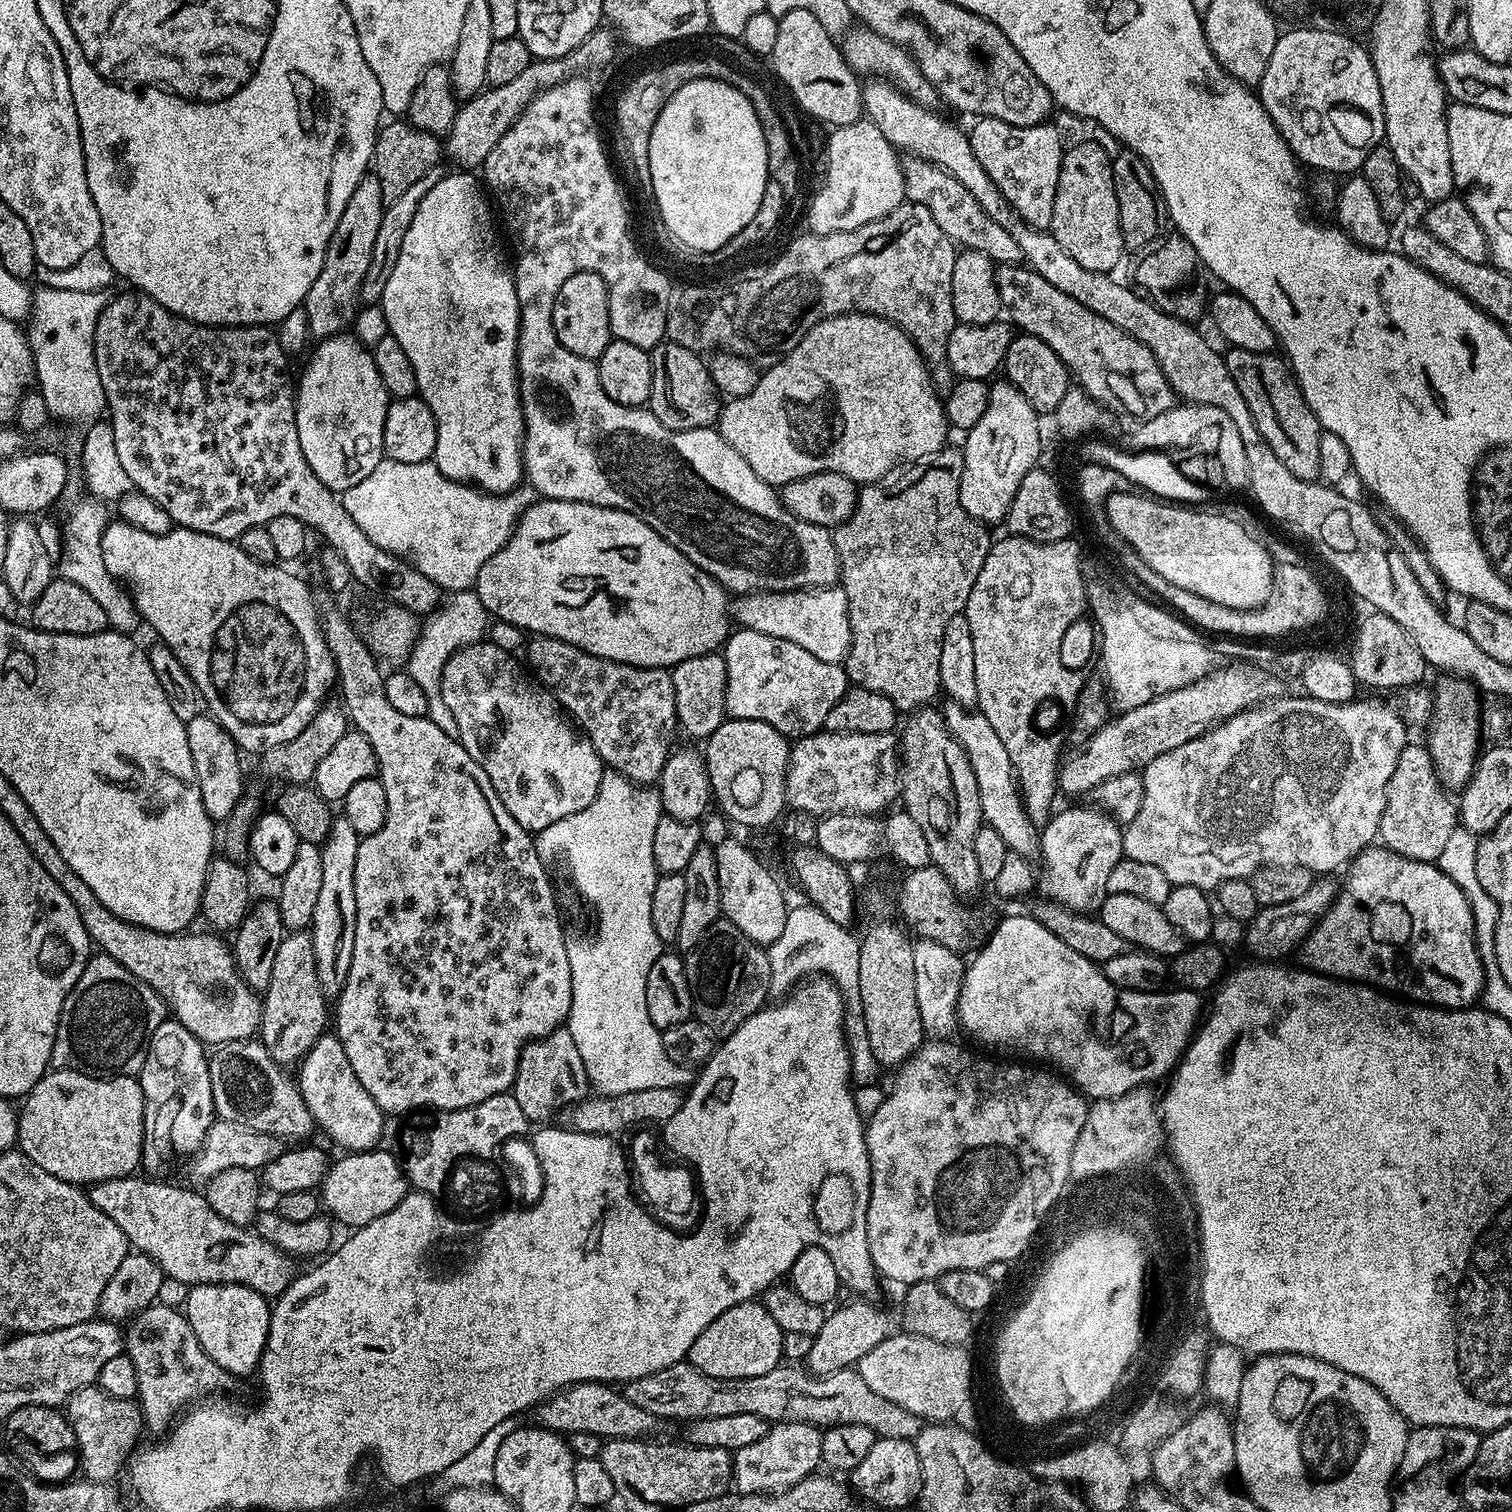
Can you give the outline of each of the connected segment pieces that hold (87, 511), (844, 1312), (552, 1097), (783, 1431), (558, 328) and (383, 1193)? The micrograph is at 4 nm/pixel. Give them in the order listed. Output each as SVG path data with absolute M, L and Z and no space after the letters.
M86 494L69 506L68 521L64 520L62 524L63 548L58 561L58 572L63 579L90 592L91 597L102 606L102 610L106 610L111 631L132 634L135 633L136 627L141 627L140 614L132 602L131 595L124 593L123 596L120 593L121 585L106 570L106 562L102 562L102 534L104 527L110 523L110 516L103 507L105 505L99 499Z
M852 1298L849 1304L844 1304L841 1308L833 1307L833 1312L829 1311L825 1315L822 1330L812 1337L810 1354L806 1361L807 1371L811 1375L825 1376L859 1365L860 1360L893 1331L887 1314L880 1308L871 1308L864 1300L867 1299Z
M567 1027L556 1028L542 1039L532 1040L524 1047L510 1091L514 1098L518 1098L518 1106L522 1106L522 1114L526 1114L529 1122L551 1121L548 1119L552 1115L553 1119L568 1105L577 1104L589 1095L586 1066L582 1062L582 1054L578 1054L578 1046L574 1046L574 1038L570 1038Z
M784 1423L769 1427L767 1434L733 1453L733 1487L741 1495L782 1492L813 1475L821 1465L821 1429L813 1424Z
M579 272L562 282L562 290L558 290L552 317L558 342L562 342L566 350L587 360L599 361L609 340L613 339L610 289L604 279L593 272Z
M380 1151L348 1152L341 1155L344 1156L341 1160L331 1161L322 1185L322 1204L333 1221L341 1220L342 1223L349 1224L349 1229L352 1230L361 1228L374 1222L374 1218L382 1218L382 1214L390 1214L390 1210L394 1210L394 1206L398 1206L398 1202L402 1202L402 1198L410 1191L401 1161L395 1155L392 1157L390 1153Z

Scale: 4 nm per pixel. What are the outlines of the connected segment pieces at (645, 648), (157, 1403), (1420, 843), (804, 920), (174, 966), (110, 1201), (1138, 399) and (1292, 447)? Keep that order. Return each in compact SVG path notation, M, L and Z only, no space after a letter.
M537 499L535 504L531 504L525 512L521 512L520 520L517 522L515 530L512 531L511 538L506 542L506 546L502 546L502 550L498 550L498 554L494 554L490 558L490 562L486 562L486 566L482 566L482 570L478 570L474 591L489 617L496 619L497 616L504 624L525 628L528 634L558 638L562 642L570 642L570 646L578 646L598 658L633 664L639 668L671 669L673 664L686 662L686 658L698 658L698 654L717 651L730 635L730 627L728 628L728 620L730 624L730 600L728 604L728 599L730 596L717 580L710 574L706 574L706 570L694 566L694 562L690 562L690 558L686 558L686 554L682 554L682 550L670 546L670 542L666 542L666 538L662 538L662 534L658 534L658 530L654 530L634 514L630 514L626 510L603 508L586 502Z
M149 1304L127 1321L122 1344L130 1362L134 1362L134 1371L138 1373L136 1394L140 1415L144 1417L149 1433L167 1433L181 1410L207 1397L211 1393L208 1391L218 1387L220 1379L225 1379L226 1376L216 1365L214 1358L210 1358L210 1354L202 1350L202 1342L198 1342L188 1317L179 1307Z
M1410 742L1398 758L1394 774L1386 786L1386 806L1382 810L1378 840L1385 848L1411 860L1433 863L1442 854L1450 834L1458 827L1458 800L1434 770L1427 747Z
M804 902L802 906L793 905L786 916L785 927L783 927L778 938L770 945L767 945L766 954L770 965L770 986L769 993L776 998L787 995L803 978L815 975L825 975L833 980L836 988L843 994L845 999L844 1010L844 1032L845 1039L848 1041L848 1054L851 1058L852 1077L855 1083L868 1083L878 1072L878 1065L874 1058L870 1042L866 1037L865 1019L862 1018L862 998L859 993L859 955L860 941L856 934L852 934L845 925L838 924L830 919L826 914L822 914L816 907Z
M34 810L28 811L28 816L20 816L20 824L16 824L16 816L12 816L12 812L8 812L6 818L10 818L10 826L18 830L18 838L22 838L26 846L30 846L30 854L34 854L38 862L46 866L46 874L50 874L50 878L54 878L54 882L58 882L58 886L66 890L66 898L74 902L93 945L103 955L114 958L122 966L126 966L130 974L146 982L146 986L153 988L159 996L165 997L174 1019L182 1026L186 1026L190 1034L198 1037L201 1044L219 1046L235 1040L251 1040L259 1033L261 997L257 989L249 986L241 978L239 970L236 969L236 960L232 957L231 947L227 943L224 945L219 935L209 934L207 931L204 931L205 933L196 932L193 936L152 932L148 928L138 928L135 924L128 924L125 920L118 919L109 908L102 906L102 902L98 902L90 886L86 886L86 882L82 882L82 878L78 878L78 874L74 874L70 866L66 866L66 858L62 858L62 854L58 854L58 846L50 842L50 834L46 834L46 830L42 830L42 822L34 818Z
M140 1174L114 1178L106 1182L98 1182L87 1189L90 1202L102 1210L114 1222L118 1222L118 1230L126 1234L129 1245L137 1252L144 1252L163 1270L165 1276L178 1278L188 1284L241 1284L258 1294L269 1298L280 1296L291 1286L298 1275L293 1257L278 1250L270 1242L266 1242L255 1231L247 1227L226 1222L206 1202L203 1191L191 1192L188 1188L175 1188L172 1184L163 1184L160 1178L143 1180Z
M1000 266L996 270L996 285L1001 309L1006 316L1008 312L1007 319L1021 333L1042 338L1062 358L1075 383L1093 400L1107 401L1109 392L1137 421L1154 418L1154 414L1162 414L1162 410L1170 410L1177 403L1176 393L1148 347L1114 326L1114 322L1095 316L1070 294L1062 294L1058 286L1050 286L1042 274L1027 266Z
M1229 347L1227 351L1223 353L1226 370L1230 370L1234 386L1242 390L1242 398L1246 398L1246 406L1250 406L1250 414L1262 438L1266 438L1270 450L1278 454L1282 466L1286 466L1290 474L1303 480L1315 481L1320 475L1318 442L1322 429L1318 418L1304 401L1291 367L1272 352L1255 352L1234 347Z

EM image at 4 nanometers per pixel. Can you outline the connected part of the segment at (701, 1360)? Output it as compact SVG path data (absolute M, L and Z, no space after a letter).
M747 1300L738 1306L730 1306L726 1314L718 1314L718 1318L714 1318L714 1322L710 1322L710 1326L706 1326L706 1330L702 1330L698 1338L694 1338L694 1346L690 1346L686 1360L710 1378L758 1378L758 1374L766 1374L781 1367L783 1337L784 1331L778 1326L778 1322L774 1322L774 1318L770 1318L763 1303Z

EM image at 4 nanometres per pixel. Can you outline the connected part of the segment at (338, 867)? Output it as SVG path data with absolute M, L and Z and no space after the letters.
M342 814L337 815L330 826L330 834L324 839L322 854L322 887L318 890L318 903L314 906L314 918L310 925L314 942L314 962L318 970L318 982L325 997L339 997L346 986L346 974L350 974L350 958L354 958L354 926L356 903L354 902L354 862L358 862L358 846L362 837Z

